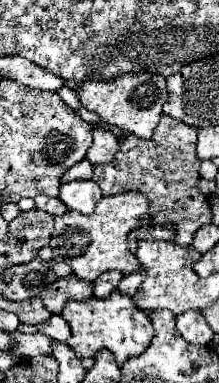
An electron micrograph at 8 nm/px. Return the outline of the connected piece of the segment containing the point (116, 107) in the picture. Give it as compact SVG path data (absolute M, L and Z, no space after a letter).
M126 73L116 81L86 81L78 93L82 105L88 111L98 113L110 125L130 131L142 139L152 139L152 133L162 117L162 105L168 101L166 77L158 73Z

